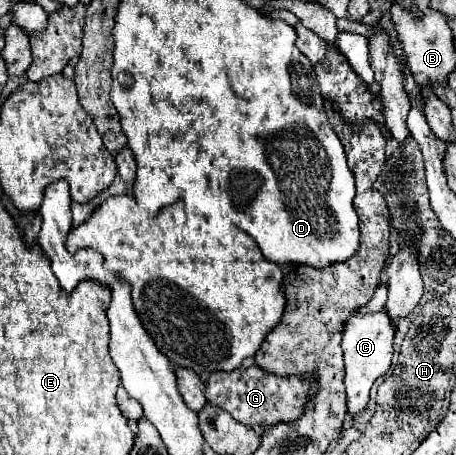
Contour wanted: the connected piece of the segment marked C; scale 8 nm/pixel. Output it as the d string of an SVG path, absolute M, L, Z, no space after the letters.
M387 310L379 312L355 312L343 330L343 356L345 356L345 388L347 388L347 408L349 414L357 416L359 412L365 410L369 402L369 390L373 382L385 374L391 366L391 356L393 356L393 320L387 314Z

